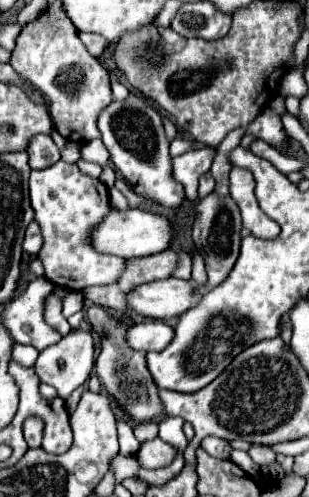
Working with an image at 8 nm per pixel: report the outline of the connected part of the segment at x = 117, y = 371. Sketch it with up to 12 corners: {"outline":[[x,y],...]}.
{"outline":[[88,308],[100,334],[96,372],[136,420],[162,414],[146,352],[130,350],[124,324]]}

